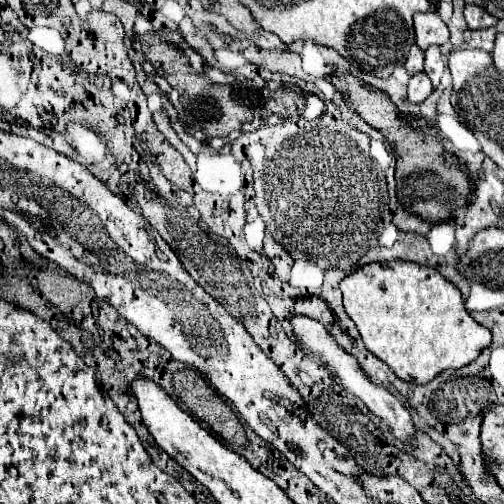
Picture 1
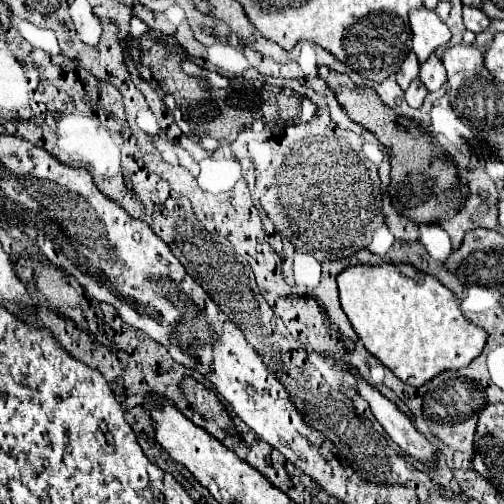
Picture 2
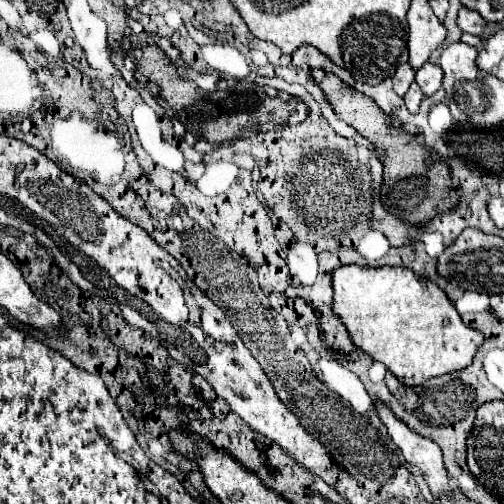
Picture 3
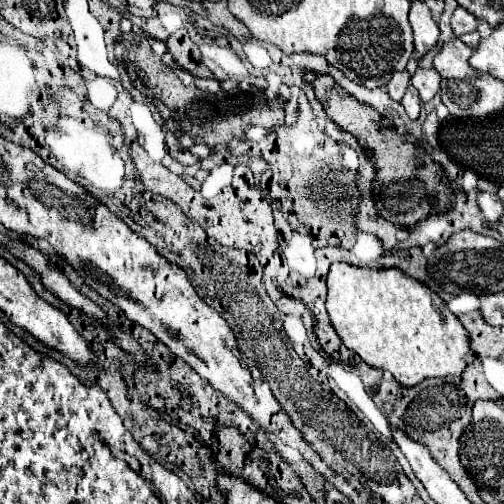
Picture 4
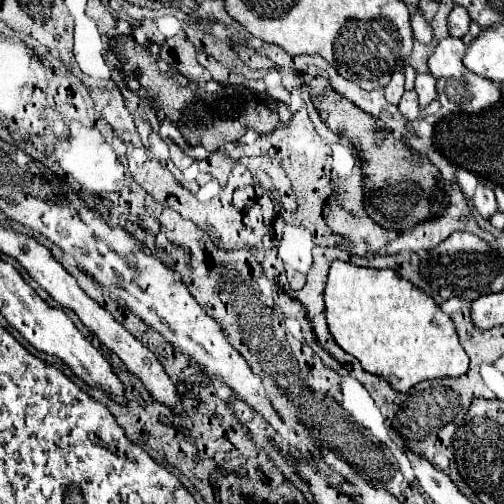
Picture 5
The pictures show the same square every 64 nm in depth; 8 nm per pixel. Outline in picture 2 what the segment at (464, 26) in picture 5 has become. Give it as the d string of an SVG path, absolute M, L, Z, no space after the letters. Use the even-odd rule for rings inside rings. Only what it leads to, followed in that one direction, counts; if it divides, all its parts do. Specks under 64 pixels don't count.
M464 6L462 20L464 20L466 30L470 30L474 34L480 34L480 32L484 32L490 26L488 16L484 16L484 12L480 12L478 8L472 8L472 6Z

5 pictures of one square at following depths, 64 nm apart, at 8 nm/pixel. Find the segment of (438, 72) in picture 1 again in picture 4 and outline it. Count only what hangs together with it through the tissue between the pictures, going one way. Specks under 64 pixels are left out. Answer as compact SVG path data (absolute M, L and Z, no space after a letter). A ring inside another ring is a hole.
M418 68L416 74L412 76L412 86L418 90L420 100L422 102L428 102L440 90L440 76L436 76L436 70L434 68L428 68L428 70Z

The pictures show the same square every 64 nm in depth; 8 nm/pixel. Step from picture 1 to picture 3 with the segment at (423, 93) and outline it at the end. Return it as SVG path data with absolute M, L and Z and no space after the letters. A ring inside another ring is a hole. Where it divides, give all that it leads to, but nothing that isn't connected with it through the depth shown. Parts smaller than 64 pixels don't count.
M412 84L412 86L408 88L408 92L404 94L404 102L406 102L406 108L408 108L410 114L416 114L416 112L418 112L422 98L424 98L424 94L420 92L420 88L418 88L416 84Z

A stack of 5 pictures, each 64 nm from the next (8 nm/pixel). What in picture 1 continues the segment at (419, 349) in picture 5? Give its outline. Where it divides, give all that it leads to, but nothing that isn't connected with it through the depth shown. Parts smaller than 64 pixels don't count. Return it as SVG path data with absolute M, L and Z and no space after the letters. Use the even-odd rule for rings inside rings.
M406 260L366 264L348 274L340 282L340 290L344 296L344 310L354 320L366 348L382 362L386 362L404 382L426 384L442 370L462 368L476 360L480 352L492 342L488 328L476 324L476 320L468 316L460 290L430 268L420 268L418 264L408 264Z

